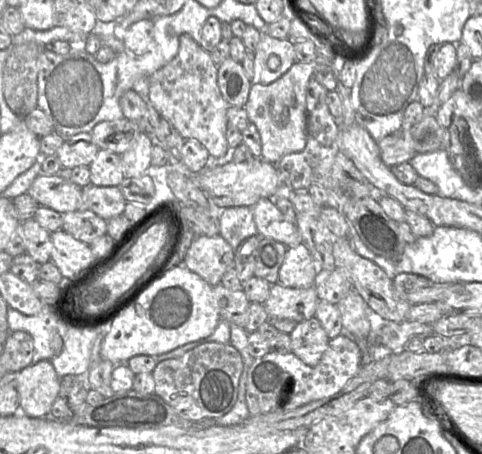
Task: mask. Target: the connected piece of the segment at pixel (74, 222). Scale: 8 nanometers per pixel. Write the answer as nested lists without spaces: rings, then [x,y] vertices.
[[[87,208],[62,214],[62,221],[63,231],[88,245],[107,234],[107,220]]]

